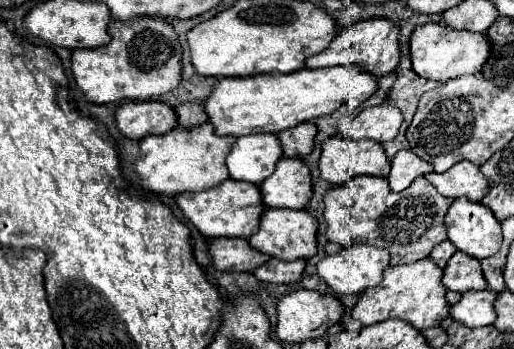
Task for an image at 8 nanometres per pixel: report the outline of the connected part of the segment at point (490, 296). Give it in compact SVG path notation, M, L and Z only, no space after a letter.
M494 289L464 293L460 303L450 307L450 315L454 317L454 321L460 321L470 327L492 325L496 321L496 311L494 311L496 297L498 297L498 291Z

